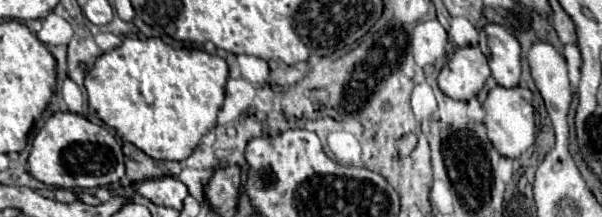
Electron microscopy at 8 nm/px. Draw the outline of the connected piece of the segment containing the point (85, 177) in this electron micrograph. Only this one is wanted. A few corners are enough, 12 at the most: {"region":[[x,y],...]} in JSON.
{"region":[[56,112],[32,142],[28,172],[54,188],[124,178],[118,140]]}

